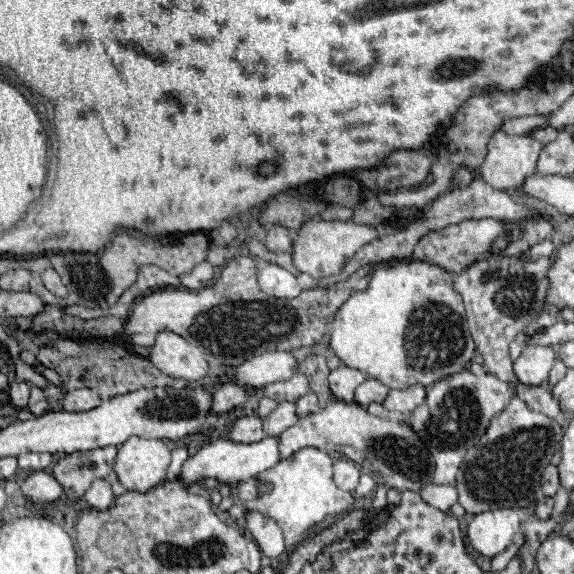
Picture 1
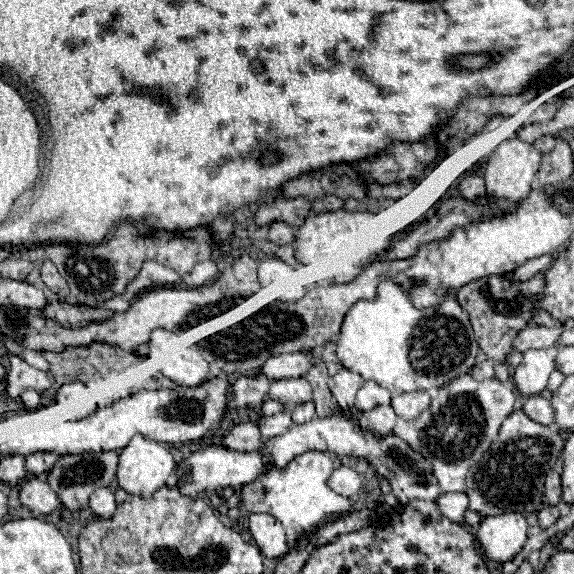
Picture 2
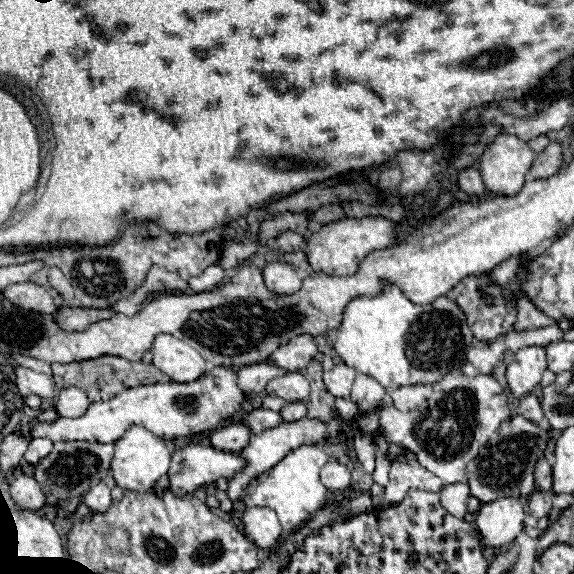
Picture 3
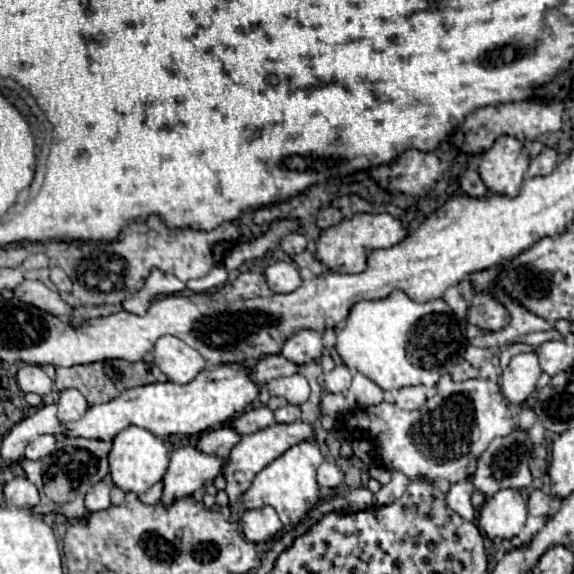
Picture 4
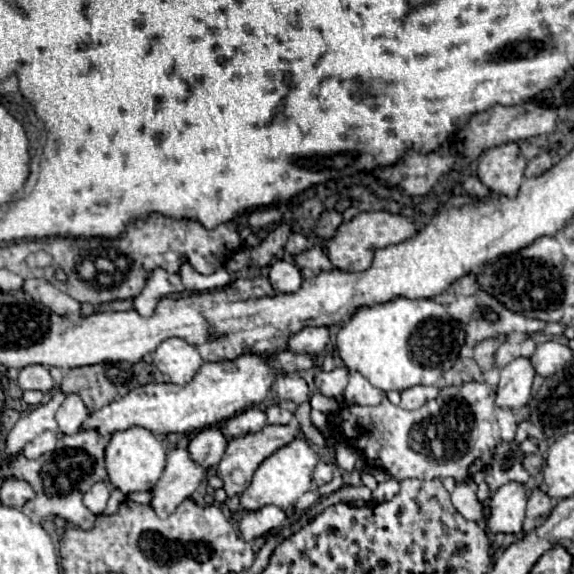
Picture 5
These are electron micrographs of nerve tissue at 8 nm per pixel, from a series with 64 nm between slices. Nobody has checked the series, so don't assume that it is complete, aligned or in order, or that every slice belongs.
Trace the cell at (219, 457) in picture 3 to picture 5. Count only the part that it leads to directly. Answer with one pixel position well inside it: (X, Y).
(183, 476)

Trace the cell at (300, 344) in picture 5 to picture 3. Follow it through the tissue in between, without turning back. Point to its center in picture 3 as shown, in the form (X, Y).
(293, 357)

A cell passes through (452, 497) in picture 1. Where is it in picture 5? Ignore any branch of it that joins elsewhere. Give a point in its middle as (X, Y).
(465, 496)

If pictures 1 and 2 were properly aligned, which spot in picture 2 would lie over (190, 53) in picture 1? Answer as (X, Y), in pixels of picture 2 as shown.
(184, 43)

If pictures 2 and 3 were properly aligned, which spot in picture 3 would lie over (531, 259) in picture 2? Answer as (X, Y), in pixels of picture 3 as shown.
(526, 251)

